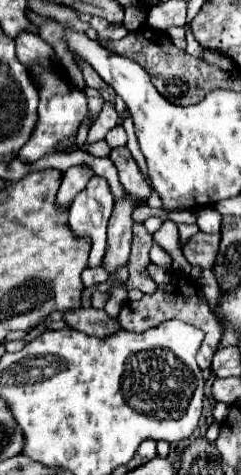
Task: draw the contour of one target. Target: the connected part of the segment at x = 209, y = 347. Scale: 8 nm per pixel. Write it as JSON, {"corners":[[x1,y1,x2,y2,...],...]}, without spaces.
{"corners":[[171,271,171,281,167,285,157,285,157,291,151,293,151,295,143,295,143,299,139,301,129,301,117,321,123,329,127,331,137,331,137,333,143,333,147,329,153,329,157,325,161,325,163,321,167,319,179,319,179,321,185,321,197,329,201,329,205,333,205,339,201,343,201,351,197,355,197,365,201,369,209,369,211,367,211,357,215,353,215,349,219,347,219,341,223,337,223,331,219,327,219,321,215,319,215,313,211,311,209,303,207,303,207,297,205,293,201,291,201,285,193,279,187,279,183,273,179,271]]}

